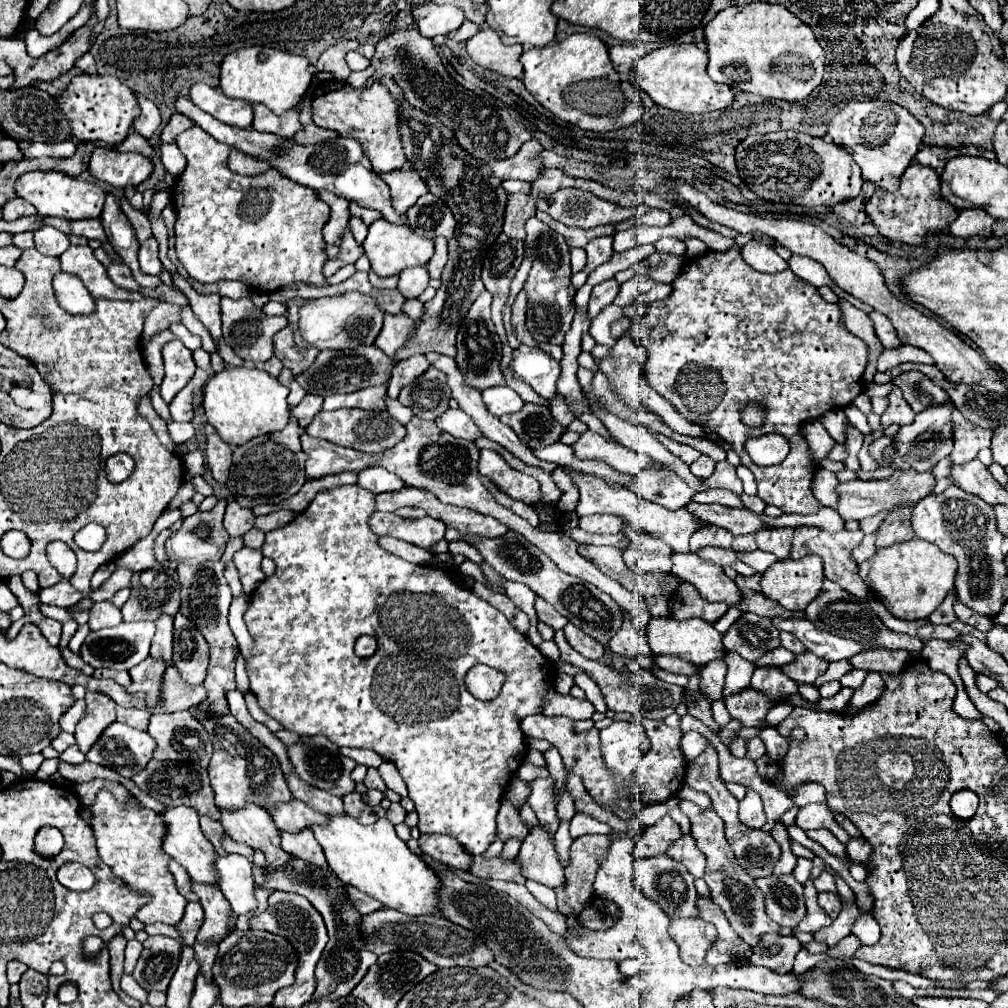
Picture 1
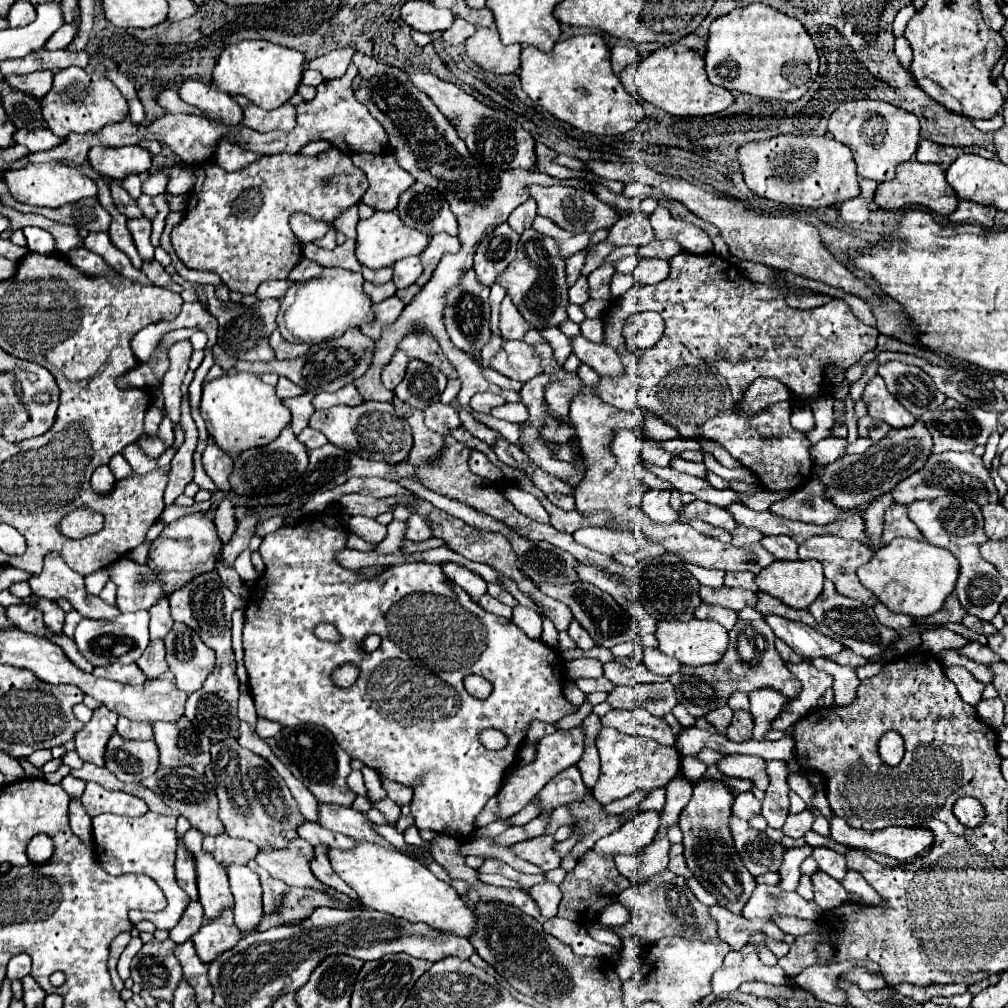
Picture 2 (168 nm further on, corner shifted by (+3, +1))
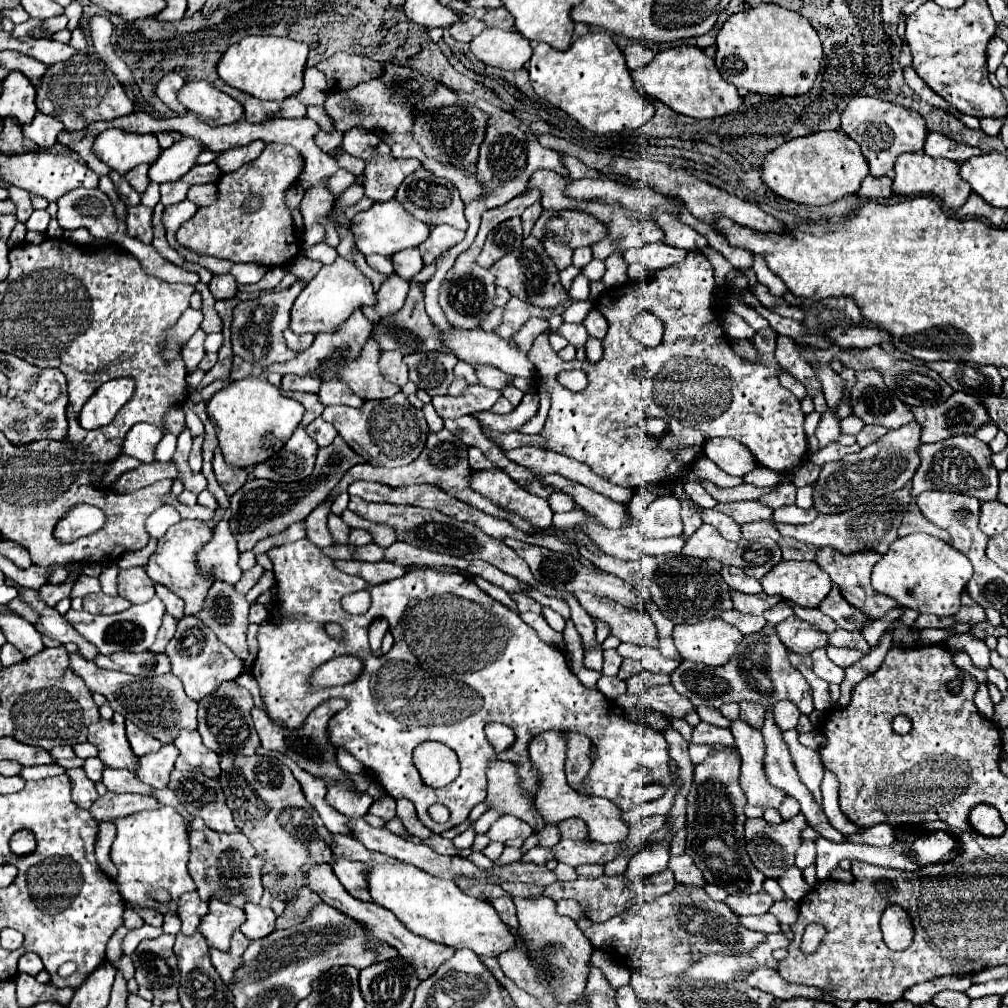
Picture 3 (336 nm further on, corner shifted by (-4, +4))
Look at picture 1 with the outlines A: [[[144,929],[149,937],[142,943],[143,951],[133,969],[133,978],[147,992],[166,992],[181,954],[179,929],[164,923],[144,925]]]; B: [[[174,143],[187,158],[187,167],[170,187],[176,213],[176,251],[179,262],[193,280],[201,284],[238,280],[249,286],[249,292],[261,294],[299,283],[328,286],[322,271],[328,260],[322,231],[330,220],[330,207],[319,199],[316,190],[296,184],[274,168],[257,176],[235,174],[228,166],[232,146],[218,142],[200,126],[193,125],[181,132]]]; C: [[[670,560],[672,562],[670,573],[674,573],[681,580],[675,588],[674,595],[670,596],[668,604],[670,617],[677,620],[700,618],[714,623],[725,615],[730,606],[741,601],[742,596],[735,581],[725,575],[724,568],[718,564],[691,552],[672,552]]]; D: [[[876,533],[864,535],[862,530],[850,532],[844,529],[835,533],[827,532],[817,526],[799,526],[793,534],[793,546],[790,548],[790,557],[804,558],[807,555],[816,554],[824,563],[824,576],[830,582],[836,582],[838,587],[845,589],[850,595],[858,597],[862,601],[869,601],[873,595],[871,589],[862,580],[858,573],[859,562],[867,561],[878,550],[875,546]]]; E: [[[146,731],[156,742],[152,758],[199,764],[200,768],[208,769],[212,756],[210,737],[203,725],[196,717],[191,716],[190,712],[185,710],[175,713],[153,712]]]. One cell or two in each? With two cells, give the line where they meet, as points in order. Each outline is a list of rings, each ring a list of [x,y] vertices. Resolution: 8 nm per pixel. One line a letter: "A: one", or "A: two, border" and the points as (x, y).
A: two, border (149, 935), (161, 934), (180, 939)
B: one
C: two, border (681, 580), (689, 582), (708, 601), (723, 602), (729, 607)
D: two, border (864, 535), (851, 551), (851, 555), (858, 562)
E: one

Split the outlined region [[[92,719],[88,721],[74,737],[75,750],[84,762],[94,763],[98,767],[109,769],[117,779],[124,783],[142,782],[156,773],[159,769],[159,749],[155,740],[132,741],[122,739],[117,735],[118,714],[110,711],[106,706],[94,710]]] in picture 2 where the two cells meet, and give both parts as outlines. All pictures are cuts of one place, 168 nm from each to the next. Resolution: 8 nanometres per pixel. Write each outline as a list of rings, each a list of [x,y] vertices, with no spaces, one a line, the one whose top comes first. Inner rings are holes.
[[[100,706],[93,714],[73,741],[76,753],[84,762],[104,767],[106,746],[112,736],[117,734],[119,716],[106,706]]]
[[[114,734],[105,751],[105,766],[124,783],[142,782],[159,769],[155,740],[132,741]]]

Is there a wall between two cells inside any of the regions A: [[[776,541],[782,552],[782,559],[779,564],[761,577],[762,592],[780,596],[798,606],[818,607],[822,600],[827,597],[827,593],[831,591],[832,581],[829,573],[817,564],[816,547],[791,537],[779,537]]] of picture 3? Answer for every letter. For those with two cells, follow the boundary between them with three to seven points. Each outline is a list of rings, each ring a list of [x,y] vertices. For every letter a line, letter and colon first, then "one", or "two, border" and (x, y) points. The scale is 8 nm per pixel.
A: two, border (781, 559), (798, 560), (815, 561)

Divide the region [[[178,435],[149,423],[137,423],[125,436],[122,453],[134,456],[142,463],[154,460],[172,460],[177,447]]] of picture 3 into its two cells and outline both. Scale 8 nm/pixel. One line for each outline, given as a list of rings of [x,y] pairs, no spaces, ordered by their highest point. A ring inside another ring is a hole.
[[[137,423],[125,436],[122,453],[134,456],[142,463],[151,463],[155,458],[155,450],[164,436],[163,426],[149,423]]]
[[[165,430],[164,436],[157,445],[155,450],[155,458],[157,461],[167,462],[172,460],[173,454],[177,447],[178,435],[172,434],[171,431]]]

